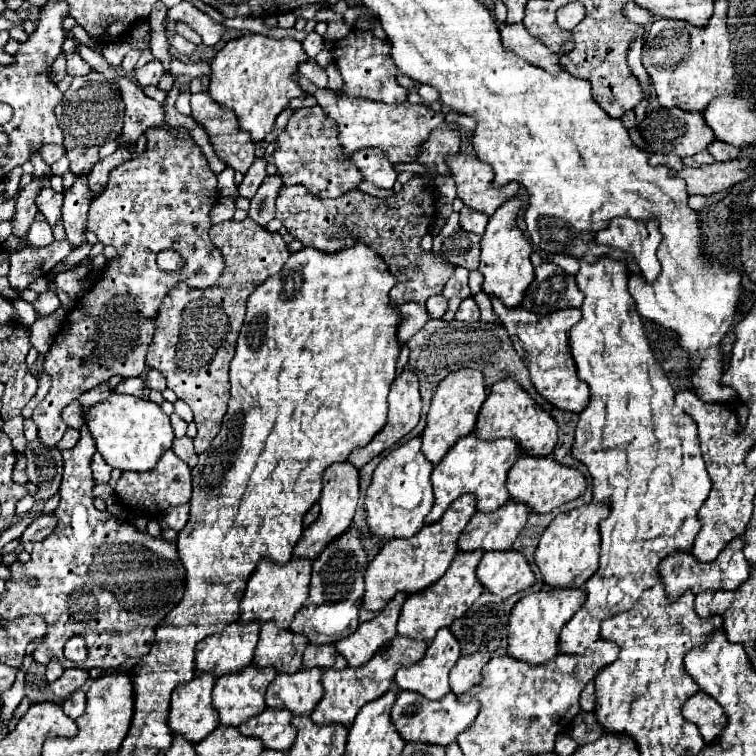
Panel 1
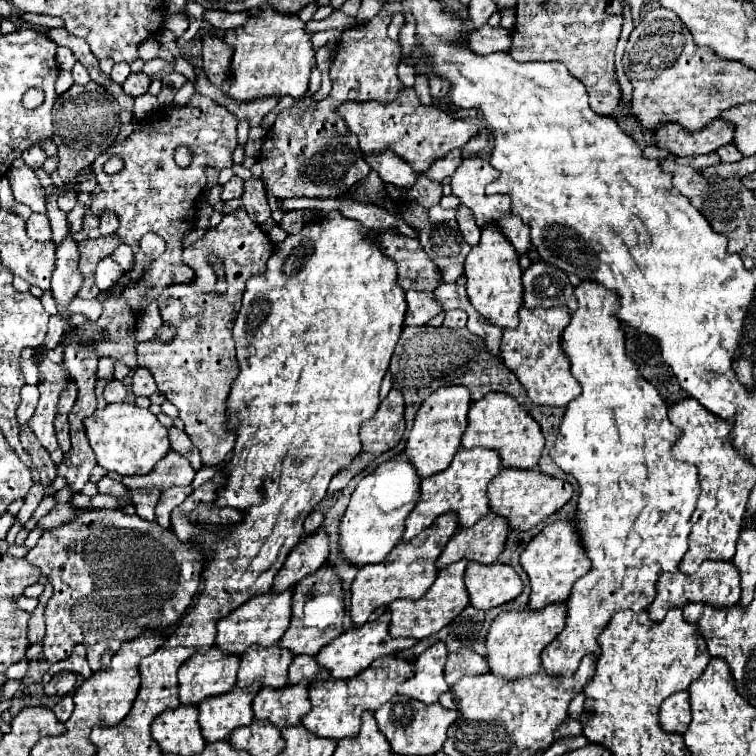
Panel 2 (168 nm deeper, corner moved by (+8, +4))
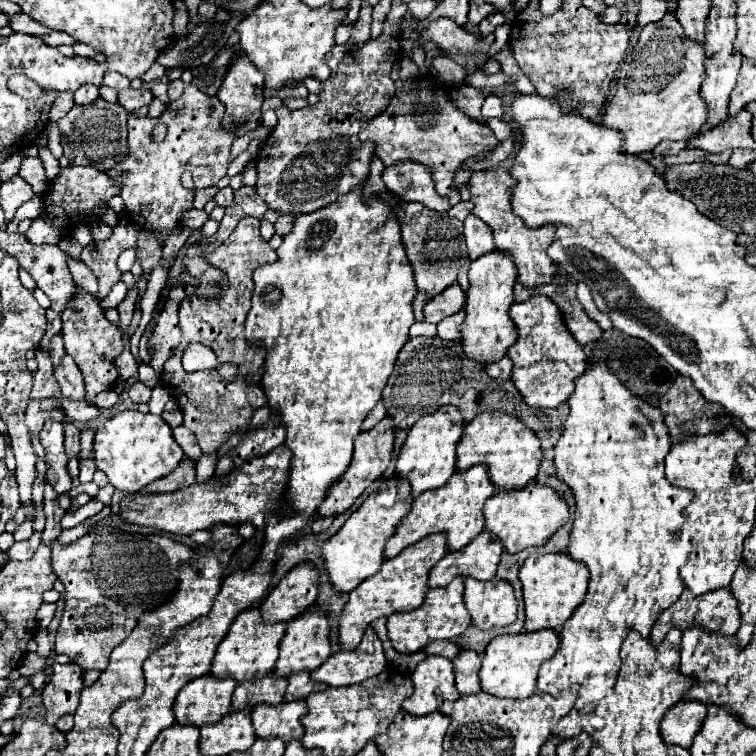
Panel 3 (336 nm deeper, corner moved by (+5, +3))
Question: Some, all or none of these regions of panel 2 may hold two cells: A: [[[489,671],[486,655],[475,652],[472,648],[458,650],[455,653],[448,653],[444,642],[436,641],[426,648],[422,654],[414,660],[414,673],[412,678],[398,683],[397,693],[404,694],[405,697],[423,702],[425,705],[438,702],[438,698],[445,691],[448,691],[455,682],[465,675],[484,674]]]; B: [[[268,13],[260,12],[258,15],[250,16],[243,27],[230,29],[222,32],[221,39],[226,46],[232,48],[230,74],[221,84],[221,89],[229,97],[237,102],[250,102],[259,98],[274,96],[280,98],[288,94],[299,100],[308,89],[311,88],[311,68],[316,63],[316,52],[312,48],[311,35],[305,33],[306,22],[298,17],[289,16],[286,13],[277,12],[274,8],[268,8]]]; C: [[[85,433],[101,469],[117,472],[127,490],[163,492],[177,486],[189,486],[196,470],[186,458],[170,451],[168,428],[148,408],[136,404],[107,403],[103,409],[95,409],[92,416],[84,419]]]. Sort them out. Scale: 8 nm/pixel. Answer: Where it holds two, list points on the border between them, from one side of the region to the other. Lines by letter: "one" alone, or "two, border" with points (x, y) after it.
A: two, border (448, 653), (443, 666), (443, 676), (449, 687)
B: one
C: two, border (170, 451), (147, 473), (123, 477)

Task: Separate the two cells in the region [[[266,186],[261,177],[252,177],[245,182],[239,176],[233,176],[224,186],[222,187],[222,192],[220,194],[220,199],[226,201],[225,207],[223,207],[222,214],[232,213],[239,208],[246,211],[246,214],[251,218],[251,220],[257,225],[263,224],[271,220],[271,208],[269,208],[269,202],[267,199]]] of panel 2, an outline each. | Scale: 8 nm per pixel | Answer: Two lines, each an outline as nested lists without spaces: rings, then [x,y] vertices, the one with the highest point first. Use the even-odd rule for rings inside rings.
[[[233,176],[224,186],[220,194],[222,201],[230,201],[241,198],[245,182],[239,176]]]
[[[261,177],[249,178],[249,180],[245,180],[241,198],[226,201],[222,214],[232,213],[232,211],[242,208],[257,225],[268,222],[272,218],[272,211],[267,202],[266,192],[266,186]]]

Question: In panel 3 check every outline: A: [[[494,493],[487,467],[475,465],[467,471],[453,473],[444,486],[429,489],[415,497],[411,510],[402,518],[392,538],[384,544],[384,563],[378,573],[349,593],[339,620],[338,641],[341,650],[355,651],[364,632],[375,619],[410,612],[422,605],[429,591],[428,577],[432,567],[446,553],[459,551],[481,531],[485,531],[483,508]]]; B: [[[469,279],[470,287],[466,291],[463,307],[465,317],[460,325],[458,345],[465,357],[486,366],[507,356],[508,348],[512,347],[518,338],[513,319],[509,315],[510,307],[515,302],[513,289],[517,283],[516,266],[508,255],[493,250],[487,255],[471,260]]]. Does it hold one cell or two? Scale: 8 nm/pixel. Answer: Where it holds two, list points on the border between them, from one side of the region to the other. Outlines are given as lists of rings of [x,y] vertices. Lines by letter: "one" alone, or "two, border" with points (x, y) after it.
A: two, border (449, 551), (446, 548), (445, 534), (432, 533), (406, 546), (392, 558), (384, 560)
B: one

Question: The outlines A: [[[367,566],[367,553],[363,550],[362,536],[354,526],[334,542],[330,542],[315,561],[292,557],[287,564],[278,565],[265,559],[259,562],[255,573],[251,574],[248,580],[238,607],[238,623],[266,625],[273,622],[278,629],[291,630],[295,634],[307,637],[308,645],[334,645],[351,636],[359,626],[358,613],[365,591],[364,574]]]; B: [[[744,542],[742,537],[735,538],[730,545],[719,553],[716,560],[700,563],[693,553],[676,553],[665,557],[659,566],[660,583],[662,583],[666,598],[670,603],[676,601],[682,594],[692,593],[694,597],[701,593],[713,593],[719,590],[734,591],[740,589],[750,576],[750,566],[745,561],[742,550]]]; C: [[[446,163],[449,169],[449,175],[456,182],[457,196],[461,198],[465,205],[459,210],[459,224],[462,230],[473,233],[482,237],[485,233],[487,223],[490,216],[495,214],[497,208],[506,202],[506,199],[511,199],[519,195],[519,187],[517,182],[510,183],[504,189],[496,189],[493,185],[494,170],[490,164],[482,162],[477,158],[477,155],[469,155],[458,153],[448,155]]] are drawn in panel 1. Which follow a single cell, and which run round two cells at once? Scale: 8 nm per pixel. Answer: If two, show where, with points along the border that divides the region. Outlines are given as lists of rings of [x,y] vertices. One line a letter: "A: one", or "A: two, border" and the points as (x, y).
A: two, border (312, 561), (307, 597), (290, 621), (290, 629)
B: one
C: two, border (465, 205), (477, 209), (489, 217)

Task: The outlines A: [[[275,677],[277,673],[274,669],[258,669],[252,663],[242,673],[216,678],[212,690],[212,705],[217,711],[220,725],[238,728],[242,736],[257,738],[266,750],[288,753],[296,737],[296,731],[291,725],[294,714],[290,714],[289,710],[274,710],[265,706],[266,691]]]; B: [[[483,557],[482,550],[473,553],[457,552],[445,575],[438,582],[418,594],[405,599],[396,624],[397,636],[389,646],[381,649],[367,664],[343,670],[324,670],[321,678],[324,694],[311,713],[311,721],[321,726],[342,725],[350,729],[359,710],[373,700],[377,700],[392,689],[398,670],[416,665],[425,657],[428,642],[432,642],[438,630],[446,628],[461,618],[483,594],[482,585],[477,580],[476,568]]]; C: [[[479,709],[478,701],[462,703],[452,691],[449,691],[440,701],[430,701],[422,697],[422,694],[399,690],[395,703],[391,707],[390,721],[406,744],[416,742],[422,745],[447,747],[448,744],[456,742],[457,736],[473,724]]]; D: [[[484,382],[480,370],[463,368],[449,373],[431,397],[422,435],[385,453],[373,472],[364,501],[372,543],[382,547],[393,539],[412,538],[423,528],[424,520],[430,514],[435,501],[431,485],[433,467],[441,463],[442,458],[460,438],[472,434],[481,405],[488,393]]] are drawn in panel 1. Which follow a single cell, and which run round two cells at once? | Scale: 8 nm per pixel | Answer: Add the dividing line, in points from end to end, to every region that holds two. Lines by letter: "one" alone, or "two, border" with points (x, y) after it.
A: two, border (266, 708), (251, 717), (237, 727)
B: two, border (397, 635), (420, 639), (427, 643)
C: one
D: two, border (420, 436), (420, 451), (434, 464)

